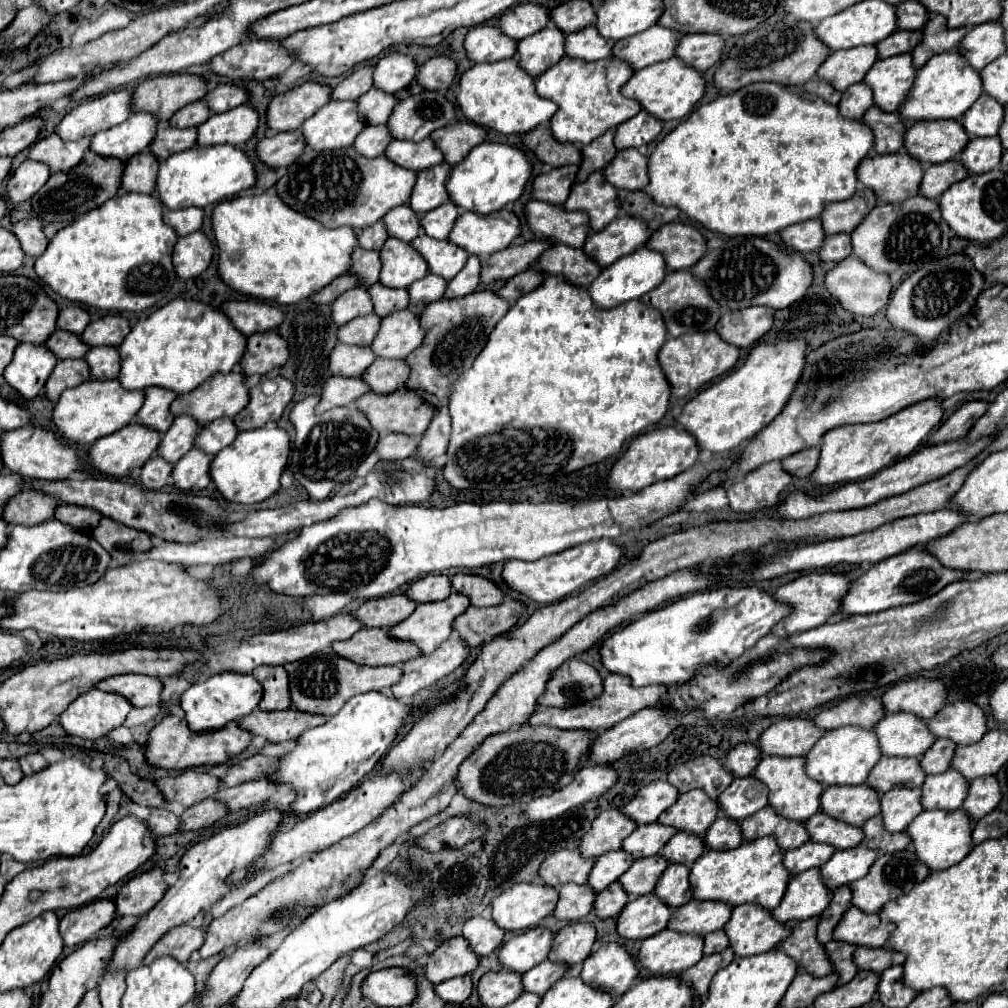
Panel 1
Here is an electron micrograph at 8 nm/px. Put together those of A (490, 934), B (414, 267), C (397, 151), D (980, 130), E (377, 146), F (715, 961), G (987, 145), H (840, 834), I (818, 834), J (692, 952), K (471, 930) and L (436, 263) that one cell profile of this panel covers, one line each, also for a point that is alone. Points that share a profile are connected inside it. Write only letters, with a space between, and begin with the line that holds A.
A K
B
C
D
E
F
G
H I
J
L

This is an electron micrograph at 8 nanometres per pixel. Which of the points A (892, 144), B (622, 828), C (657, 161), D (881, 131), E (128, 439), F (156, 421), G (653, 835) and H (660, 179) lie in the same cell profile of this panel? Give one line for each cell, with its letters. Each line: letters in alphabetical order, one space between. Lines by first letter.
A D
B
C H
E
F
G

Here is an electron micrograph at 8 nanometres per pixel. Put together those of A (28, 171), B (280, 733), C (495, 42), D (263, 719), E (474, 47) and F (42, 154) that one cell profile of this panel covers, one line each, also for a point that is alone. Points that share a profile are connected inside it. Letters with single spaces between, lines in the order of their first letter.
A
B D
C E
F

